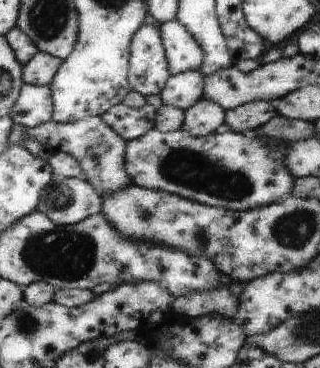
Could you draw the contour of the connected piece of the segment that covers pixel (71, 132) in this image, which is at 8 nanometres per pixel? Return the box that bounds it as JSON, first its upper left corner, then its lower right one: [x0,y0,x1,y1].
[24,116,130,198]

